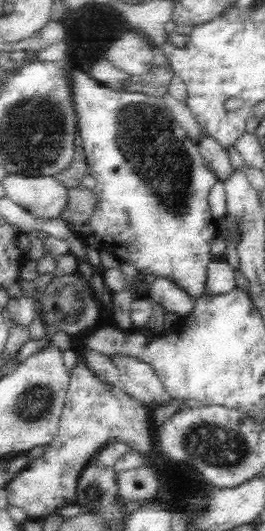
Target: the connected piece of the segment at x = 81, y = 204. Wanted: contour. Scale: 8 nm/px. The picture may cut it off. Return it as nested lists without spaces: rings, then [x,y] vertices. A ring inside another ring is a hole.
[[[79,186],[67,189],[66,199],[58,218],[72,231],[79,233],[80,229],[87,224],[93,201],[91,190],[82,189]]]

